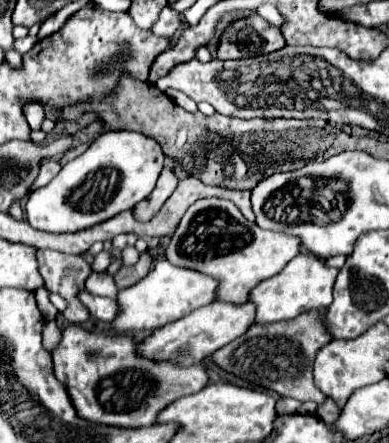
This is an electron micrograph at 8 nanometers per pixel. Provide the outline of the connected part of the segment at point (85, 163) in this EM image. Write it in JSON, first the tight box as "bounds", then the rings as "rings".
{"bounds":[26,131,164,233],"rings":[[[106,131],[98,135],[80,157],[64,165],[52,183],[30,193],[26,219],[34,229],[48,233],[88,229],[146,199],[152,193],[162,167],[164,153],[154,139],[134,131]]]}

